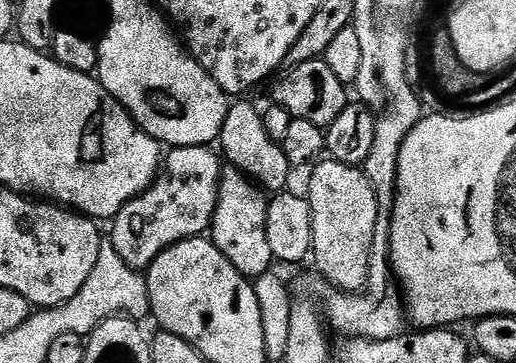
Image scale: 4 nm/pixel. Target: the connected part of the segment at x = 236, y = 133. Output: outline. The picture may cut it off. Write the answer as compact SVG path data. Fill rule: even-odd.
M247 100L236 101L229 107L227 118L224 120L218 138L219 147L221 146L224 152L222 152L222 155L227 162L230 161L228 163L234 169L241 170L266 191L284 191L288 187L286 185L291 173L293 173L293 167L287 160L280 143L275 138L272 139L267 132L267 128L256 108L245 101Z

